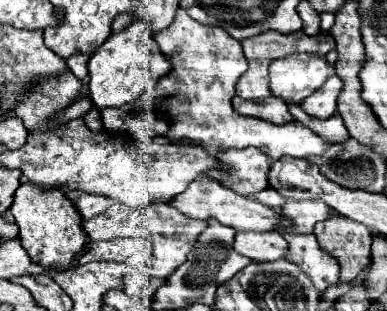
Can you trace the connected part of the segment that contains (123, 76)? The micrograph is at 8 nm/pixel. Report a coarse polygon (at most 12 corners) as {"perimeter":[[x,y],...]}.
{"perimeter":[[134,20],[90,58],[98,108],[134,102],[172,72],[148,22]]}

